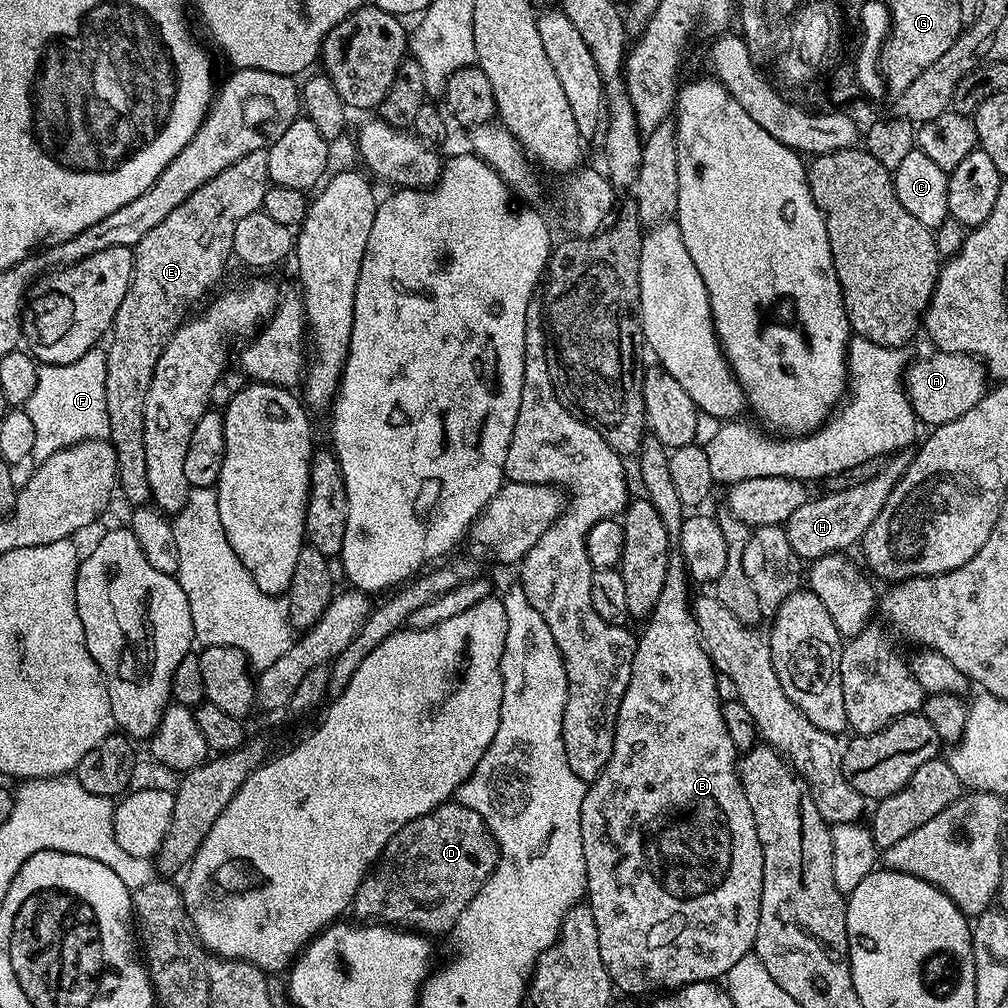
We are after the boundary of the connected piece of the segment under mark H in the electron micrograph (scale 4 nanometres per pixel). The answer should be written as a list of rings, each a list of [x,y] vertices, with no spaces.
[[[897,451],[887,461],[889,464],[885,463],[880,471],[866,482],[858,482],[846,490],[824,492],[819,494],[820,496],[813,495],[798,510],[794,510],[786,523],[789,544],[793,548],[794,556],[799,557],[801,561],[811,562],[820,556],[829,556],[831,552],[843,553],[848,550],[844,548],[850,547],[851,544],[859,545],[874,518],[878,518],[878,510],[886,506],[886,498],[890,498],[894,486],[910,466],[912,458],[911,451]]]

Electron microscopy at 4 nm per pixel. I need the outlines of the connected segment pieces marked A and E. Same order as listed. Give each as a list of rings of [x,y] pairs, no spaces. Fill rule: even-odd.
[[[933,351],[933,356],[913,359],[906,369],[908,401],[921,425],[945,424],[970,410],[990,390],[990,377],[985,364],[975,356]]]
[[[267,151],[255,152],[254,154],[246,154],[242,158],[238,158],[238,162],[234,162],[234,166],[230,166],[226,170],[222,170],[222,174],[218,174],[218,178],[210,178],[210,182],[206,182],[206,186],[202,186],[198,190],[194,190],[194,194],[190,194],[190,198],[186,198],[186,202],[182,202],[182,206],[178,206],[174,210],[170,210],[170,214],[166,214],[166,218],[162,218],[162,222],[158,222],[158,226],[154,226],[154,230],[150,230],[150,234],[146,234],[146,238],[142,238],[142,242],[138,242],[134,249],[132,258],[132,277],[128,283],[126,290],[126,298],[122,298],[122,306],[118,306],[118,314],[114,318],[110,329],[110,339],[106,344],[104,357],[106,358],[106,414],[110,414],[110,434],[108,440],[114,451],[116,451],[116,467],[118,469],[118,488],[124,496],[129,500],[129,505],[144,506],[151,501],[150,482],[146,482],[146,448],[144,446],[144,407],[146,406],[146,393],[150,390],[150,382],[154,378],[154,370],[158,358],[164,353],[164,346],[167,344],[173,332],[180,327],[185,319],[186,313],[184,308],[200,300],[220,279],[224,276],[224,267],[227,266],[228,260],[233,259],[232,247],[234,246],[234,229],[238,226],[238,222],[242,222],[242,218],[246,218],[246,214],[254,214],[261,211],[266,198],[266,190],[270,187],[268,178],[268,153]]]

